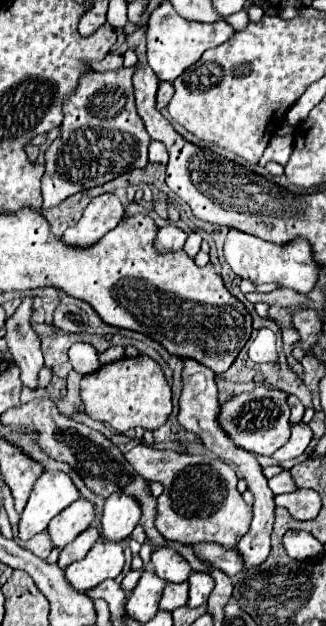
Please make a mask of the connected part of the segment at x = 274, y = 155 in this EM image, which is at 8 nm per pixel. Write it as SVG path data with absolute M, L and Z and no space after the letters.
M276 136L276 138L272 138L270 144L268 144L268 148L264 150L264 156L260 158L260 166L264 166L268 160L274 160L274 162L286 166L288 160L290 160L292 148L294 148L292 144L294 144L292 136L282 136L282 138Z

